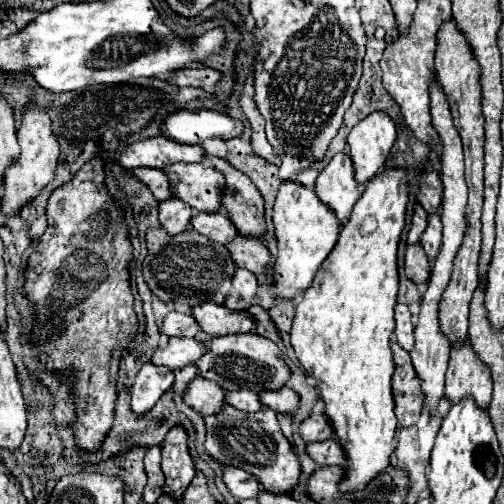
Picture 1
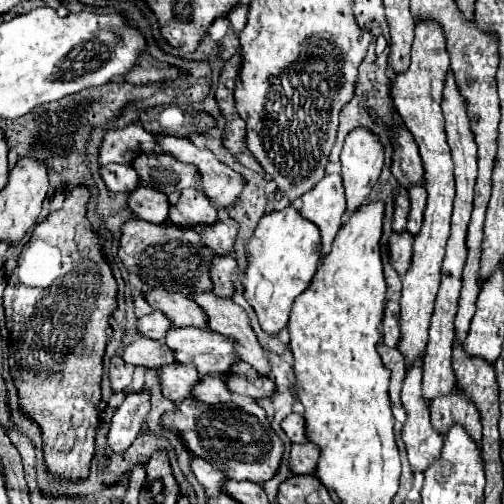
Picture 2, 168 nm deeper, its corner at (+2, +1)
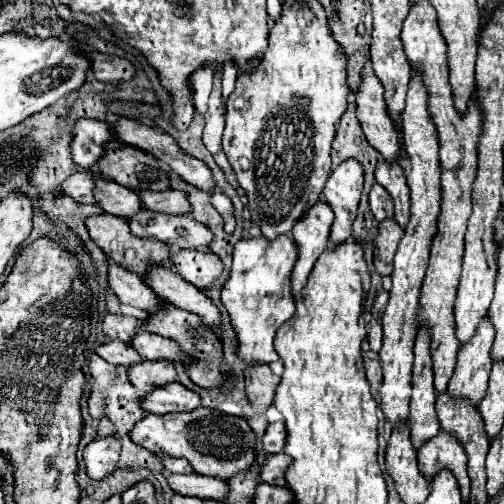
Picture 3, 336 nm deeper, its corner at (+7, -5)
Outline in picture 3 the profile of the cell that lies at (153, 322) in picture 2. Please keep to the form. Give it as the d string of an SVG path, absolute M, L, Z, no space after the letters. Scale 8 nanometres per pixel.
M111 313L103 317L103 333L109 339L121 339L125 343L129 343L129 339L137 333L141 325L143 323L135 317L123 317L123 315L111 315Z

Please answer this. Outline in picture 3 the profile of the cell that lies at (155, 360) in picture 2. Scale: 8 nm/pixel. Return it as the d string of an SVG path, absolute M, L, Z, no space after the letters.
M107 341L107 343L103 343L103 345L99 345L97 349L95 349L95 353L99 355L99 357L103 357L107 363L111 363L111 365L125 365L125 367L129 367L129 365L133 365L133 363L141 363L143 359L139 357L139 353L137 351L133 351L133 347L129 347L127 343L123 343L123 341Z

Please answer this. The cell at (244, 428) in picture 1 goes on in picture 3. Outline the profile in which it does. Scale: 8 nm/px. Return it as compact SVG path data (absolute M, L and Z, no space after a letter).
M197 407L189 413L147 415L135 423L135 427L129 431L129 437L133 437L133 443L149 449L151 453L161 451L169 457L183 457L191 463L195 473L219 479L229 479L237 471L245 471L255 457L255 435L247 421L207 407Z

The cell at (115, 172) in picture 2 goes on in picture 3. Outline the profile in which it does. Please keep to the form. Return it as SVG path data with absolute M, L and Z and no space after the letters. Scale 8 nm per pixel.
M79 171L73 173L71 177L67 177L59 189L55 189L55 195L67 195L77 203L93 203L93 189L95 189L95 181L93 181L93 173L91 171Z

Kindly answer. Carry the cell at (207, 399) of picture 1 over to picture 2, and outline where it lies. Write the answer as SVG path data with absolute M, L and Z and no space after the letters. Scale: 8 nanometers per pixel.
M166 365L160 369L160 381L162 381L162 395L174 403L184 401L192 397L190 389L198 385L200 375L194 369L194 365Z

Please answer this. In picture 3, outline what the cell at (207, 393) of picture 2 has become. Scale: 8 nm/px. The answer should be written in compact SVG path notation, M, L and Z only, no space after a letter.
M173 381L165 387L155 387L149 395L141 397L141 407L149 413L177 413L193 411L201 405L201 397L181 383Z

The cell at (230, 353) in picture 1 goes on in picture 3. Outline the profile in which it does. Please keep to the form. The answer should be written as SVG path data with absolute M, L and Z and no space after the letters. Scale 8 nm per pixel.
M139 331L131 337L129 345L143 357L143 359L169 359L169 361L189 361L189 357L181 351L181 347L155 333Z

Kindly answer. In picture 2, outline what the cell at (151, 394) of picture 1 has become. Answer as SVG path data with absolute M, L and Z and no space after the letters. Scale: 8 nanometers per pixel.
M148 389L126 395L124 403L114 411L110 433L108 433L108 445L116 453L122 453L132 445L132 441L142 429L142 421L148 411L150 411L150 391Z

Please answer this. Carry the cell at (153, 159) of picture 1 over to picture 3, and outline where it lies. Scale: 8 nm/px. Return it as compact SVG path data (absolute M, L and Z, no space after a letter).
M79 119L73 127L73 139L71 139L71 157L73 161L89 169L93 163L99 161L103 155L105 141L115 139L113 129L105 121L97 119Z

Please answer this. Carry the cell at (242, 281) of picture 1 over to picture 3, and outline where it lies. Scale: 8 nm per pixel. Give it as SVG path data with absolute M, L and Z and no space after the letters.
M179 249L179 251L171 251L171 259L177 273L199 289L211 285L223 271L221 259L211 251Z

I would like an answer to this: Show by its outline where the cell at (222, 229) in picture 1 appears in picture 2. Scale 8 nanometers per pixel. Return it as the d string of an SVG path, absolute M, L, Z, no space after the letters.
M184 189L180 201L170 207L170 221L180 227L212 225L218 221L218 213L200 189Z

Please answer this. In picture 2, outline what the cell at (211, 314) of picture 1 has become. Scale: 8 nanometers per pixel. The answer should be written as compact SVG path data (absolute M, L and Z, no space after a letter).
M154 289L144 295L148 303L154 309L162 311L176 327L208 327L202 307L198 307L190 297L182 293L166 293L164 289Z

